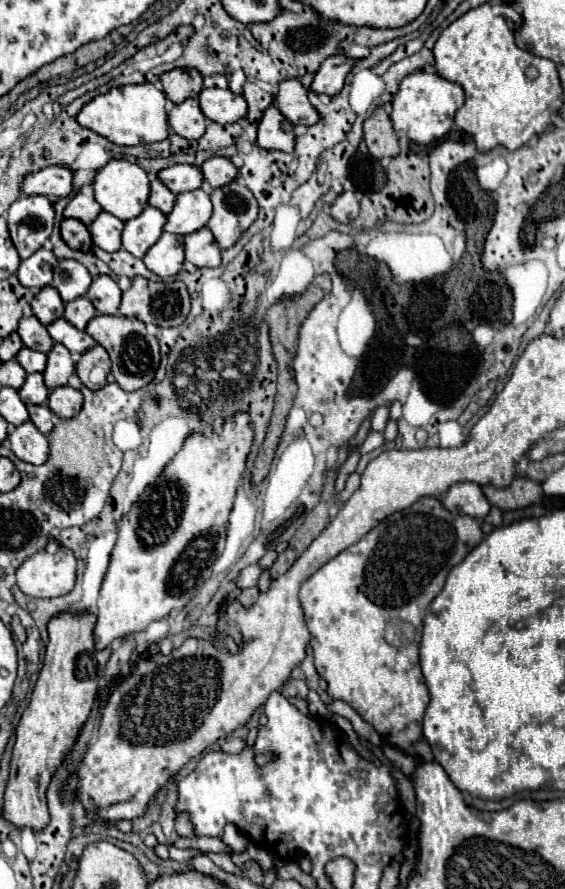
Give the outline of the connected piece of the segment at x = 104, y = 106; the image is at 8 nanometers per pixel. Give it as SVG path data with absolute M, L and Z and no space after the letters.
M125 84L111 88L105 94L95 96L87 102L81 112L77 114L77 122L83 128L89 128L107 140L121 144L121 146L135 146L145 142L159 142L169 136L167 124L167 98L165 92L155 88L155 84Z

